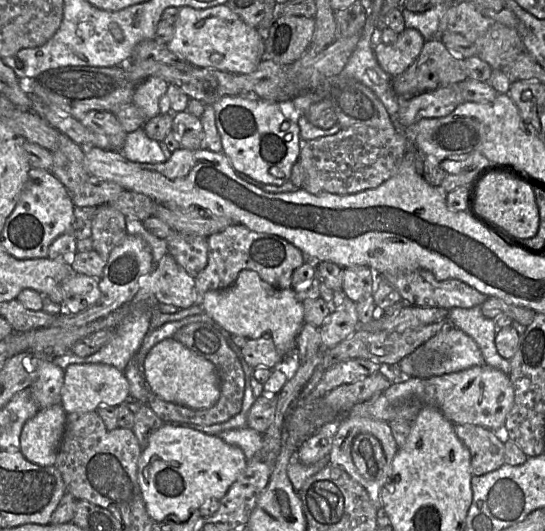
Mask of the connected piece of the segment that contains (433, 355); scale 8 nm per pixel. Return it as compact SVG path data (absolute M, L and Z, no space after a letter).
M447 322L444 328L397 364L402 376L428 378L459 372L473 366L484 365L476 342L465 332Z

